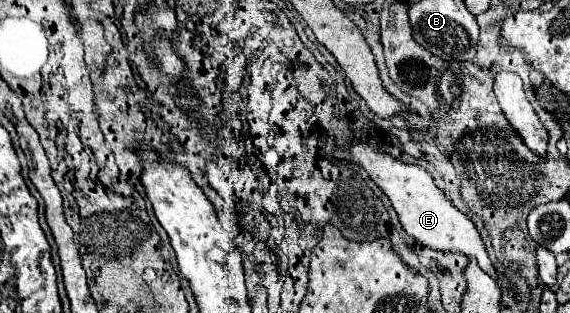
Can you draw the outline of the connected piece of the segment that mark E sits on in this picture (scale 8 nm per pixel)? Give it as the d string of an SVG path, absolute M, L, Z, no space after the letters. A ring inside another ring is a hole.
M357 141L357 143L351 145L351 149L341 149L339 147L335 151L335 157L359 163L369 173L369 177L377 183L377 187L389 197L393 209L399 215L399 223L407 231L407 235L411 235L413 239L417 239L419 243L423 243L423 245L427 245L427 247L431 247L435 251L461 253L467 259L475 259L477 265L493 281L497 281L499 285L503 285L503 283L509 285L509 279L491 265L491 259L489 259L489 255L485 251L483 237L477 231L475 223L465 213L461 213L451 203L451 199L433 183L433 177L431 177L429 171L425 171L423 167L405 165L405 163L393 159L375 141L365 141L365 143Z

